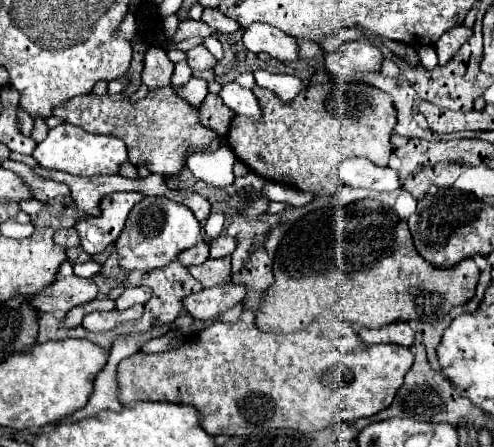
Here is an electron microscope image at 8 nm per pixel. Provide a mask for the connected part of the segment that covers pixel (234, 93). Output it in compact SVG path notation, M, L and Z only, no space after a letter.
M229 82L223 86L223 90L219 92L219 96L223 98L223 102L239 116L245 116L245 118L261 118L261 108L259 108L259 102L255 98L255 94L251 90L245 90L241 86L237 86L235 82Z

